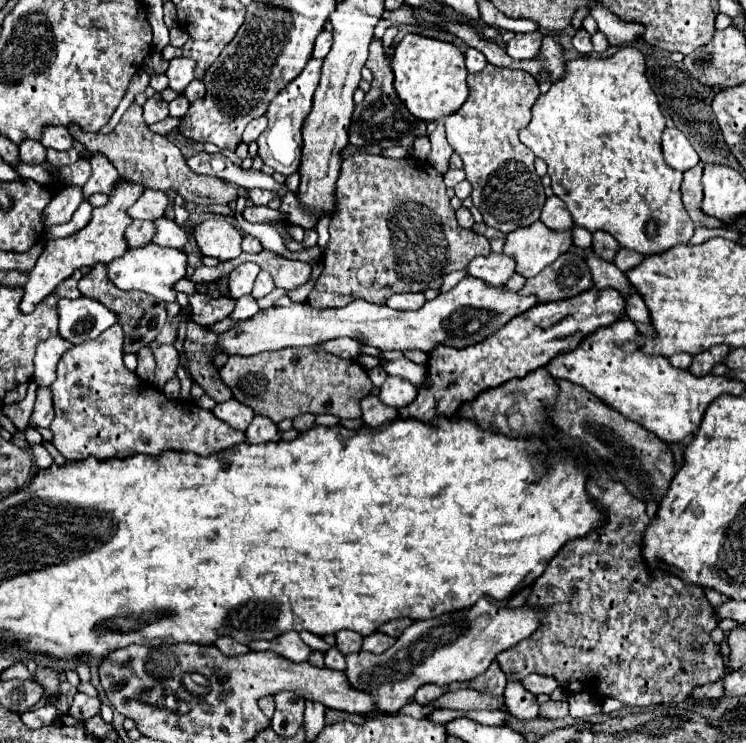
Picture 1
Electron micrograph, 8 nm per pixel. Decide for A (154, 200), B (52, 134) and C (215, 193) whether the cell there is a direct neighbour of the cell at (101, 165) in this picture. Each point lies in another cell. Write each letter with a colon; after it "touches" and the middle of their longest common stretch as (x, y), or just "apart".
A: apart
B: apart
C: touches (110, 162)

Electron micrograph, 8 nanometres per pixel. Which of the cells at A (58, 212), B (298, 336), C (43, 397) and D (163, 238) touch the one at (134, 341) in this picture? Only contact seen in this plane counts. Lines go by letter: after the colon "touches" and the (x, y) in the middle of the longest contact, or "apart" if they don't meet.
A: apart
B: apart
C: apart
D: apart

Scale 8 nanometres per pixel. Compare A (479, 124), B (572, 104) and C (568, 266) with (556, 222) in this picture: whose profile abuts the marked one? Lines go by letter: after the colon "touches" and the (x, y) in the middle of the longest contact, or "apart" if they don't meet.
A: touches (541, 209)
B: touches (566, 207)
C: apart

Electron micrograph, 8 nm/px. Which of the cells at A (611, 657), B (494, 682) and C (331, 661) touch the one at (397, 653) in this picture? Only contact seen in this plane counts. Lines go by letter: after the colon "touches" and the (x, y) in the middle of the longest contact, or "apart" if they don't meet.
A: touches (521, 641)
B: touches (473, 677)
C: touches (345, 662)

